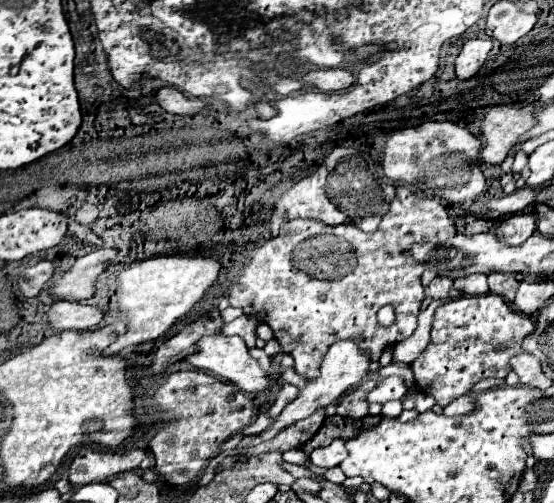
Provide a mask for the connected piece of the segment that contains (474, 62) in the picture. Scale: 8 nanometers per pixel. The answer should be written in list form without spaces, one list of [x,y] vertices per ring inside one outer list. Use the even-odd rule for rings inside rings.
[[[473,38],[465,40],[459,56],[455,58],[455,76],[459,80],[469,80],[479,74],[481,66],[487,60],[487,54],[493,48],[491,38]]]

